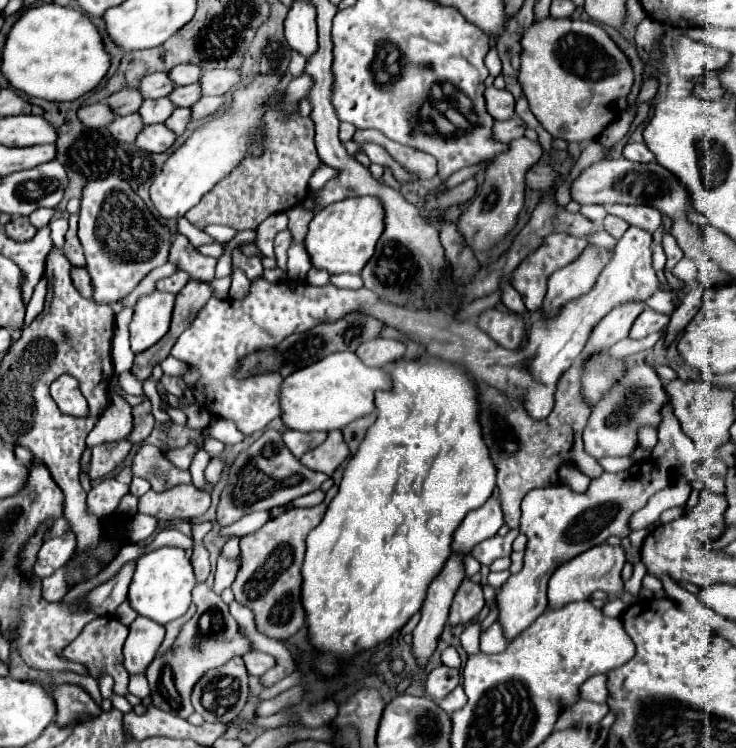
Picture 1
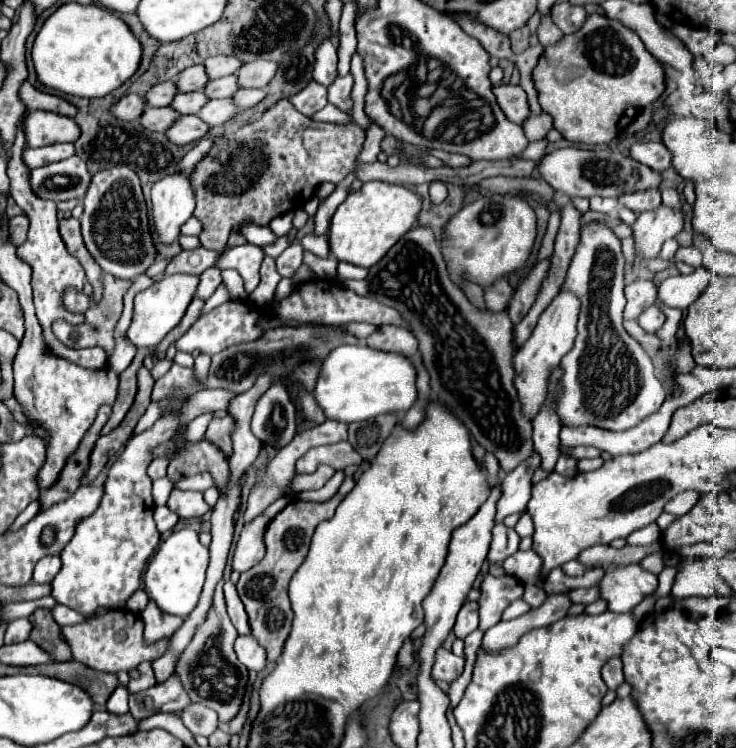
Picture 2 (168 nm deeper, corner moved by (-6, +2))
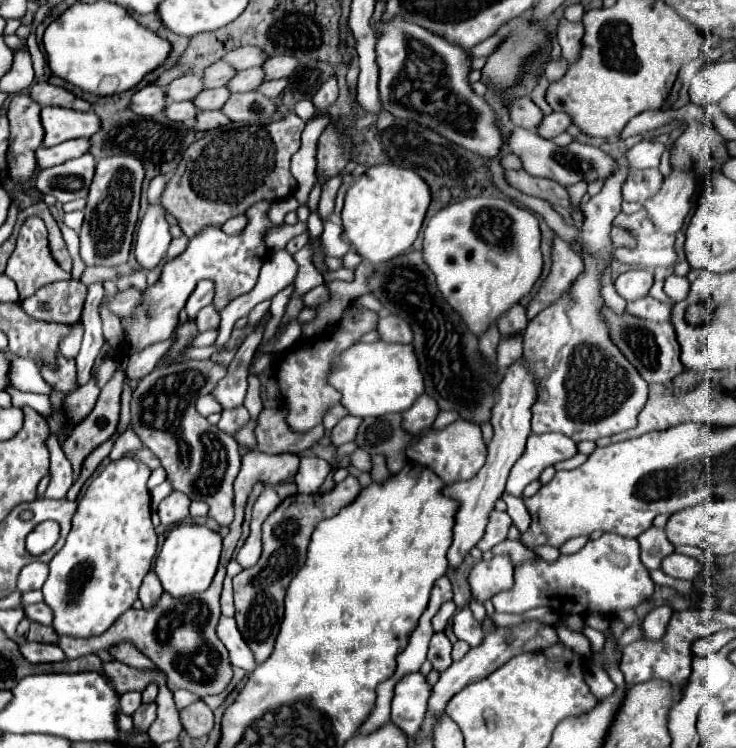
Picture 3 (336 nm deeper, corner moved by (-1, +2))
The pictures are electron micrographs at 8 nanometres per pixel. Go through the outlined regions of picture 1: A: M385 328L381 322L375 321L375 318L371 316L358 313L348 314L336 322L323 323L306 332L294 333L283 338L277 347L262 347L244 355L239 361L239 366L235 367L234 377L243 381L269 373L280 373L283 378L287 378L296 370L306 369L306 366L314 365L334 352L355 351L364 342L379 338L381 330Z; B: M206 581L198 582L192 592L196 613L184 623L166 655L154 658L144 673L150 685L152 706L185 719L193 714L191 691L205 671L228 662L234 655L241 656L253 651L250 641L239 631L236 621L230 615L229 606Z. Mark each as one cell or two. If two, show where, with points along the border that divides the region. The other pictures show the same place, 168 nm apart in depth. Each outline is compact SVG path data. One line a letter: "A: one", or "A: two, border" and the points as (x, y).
A: one
B: one

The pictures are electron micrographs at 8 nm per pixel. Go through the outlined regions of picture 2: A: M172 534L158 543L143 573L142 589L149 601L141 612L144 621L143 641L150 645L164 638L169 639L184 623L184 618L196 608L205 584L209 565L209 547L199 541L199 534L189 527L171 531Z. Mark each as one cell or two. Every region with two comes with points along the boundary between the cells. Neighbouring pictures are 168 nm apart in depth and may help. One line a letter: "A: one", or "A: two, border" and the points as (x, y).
A: two, border (149, 601), (153, 601), (164, 611), (183, 618)

